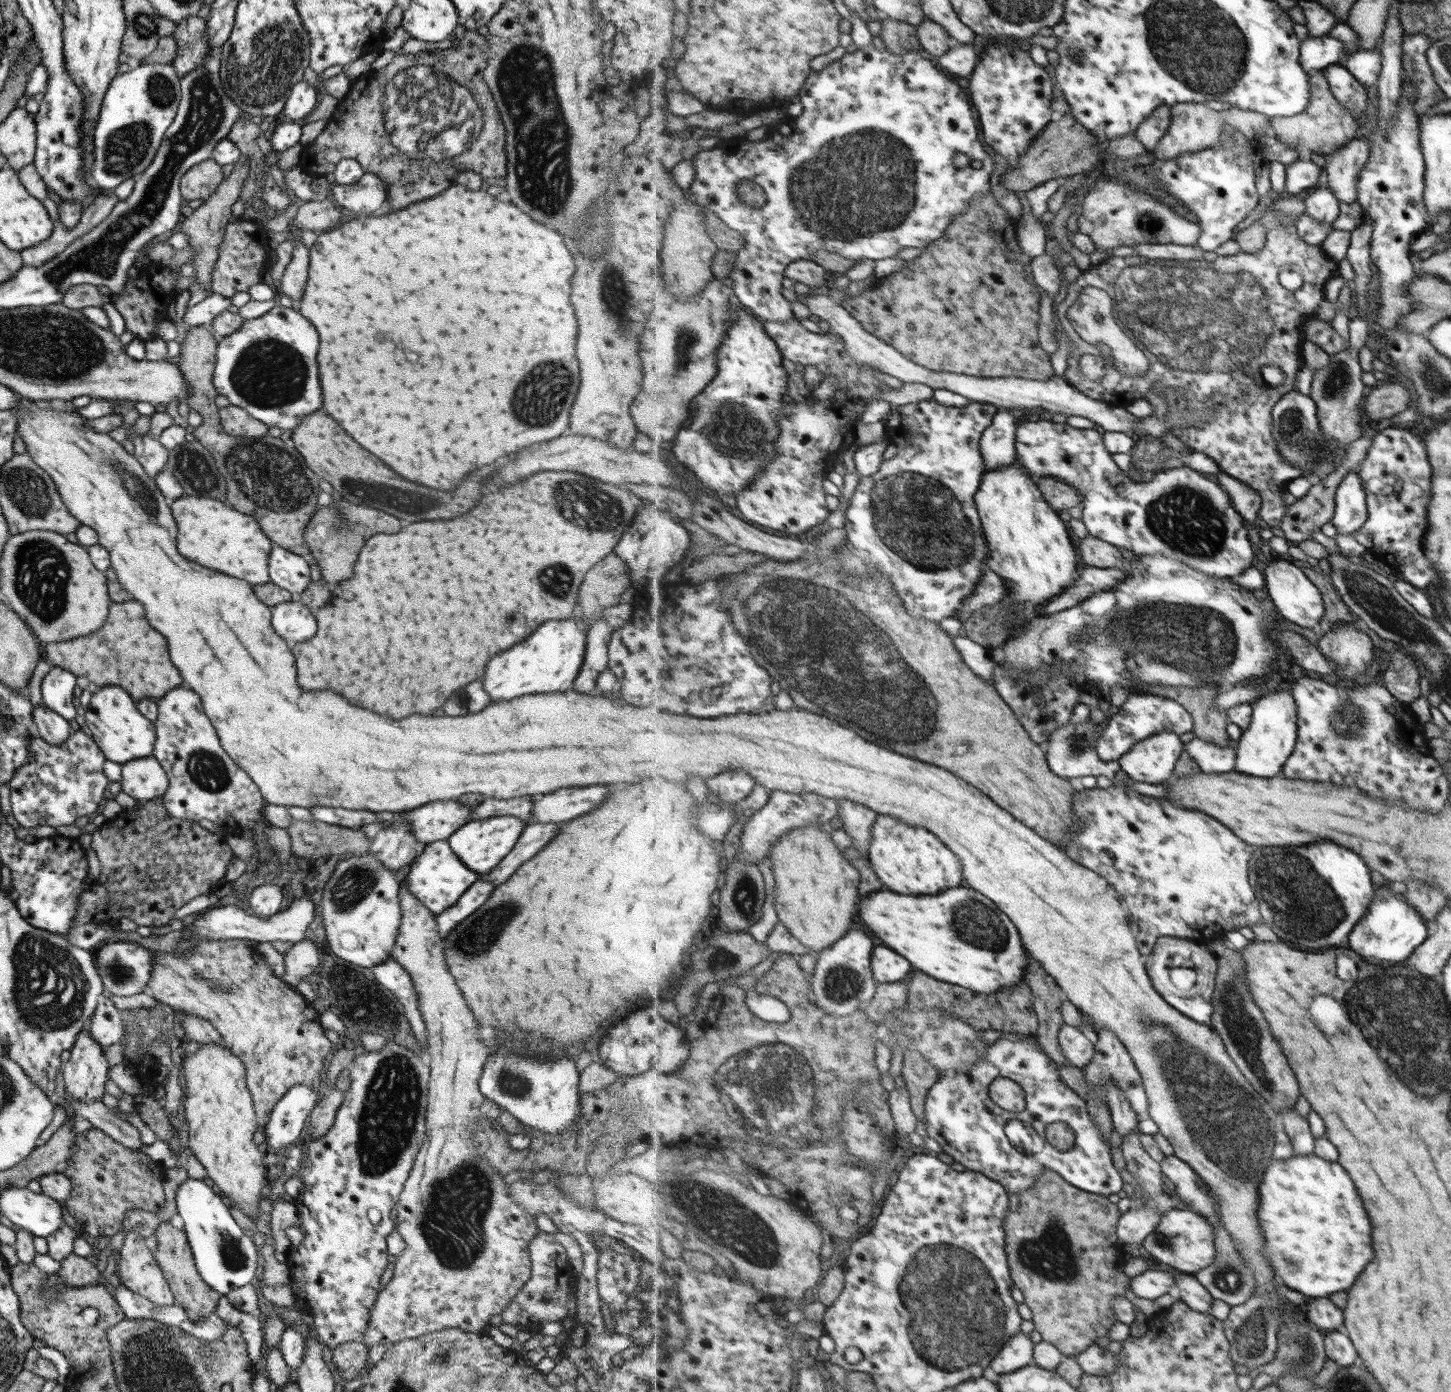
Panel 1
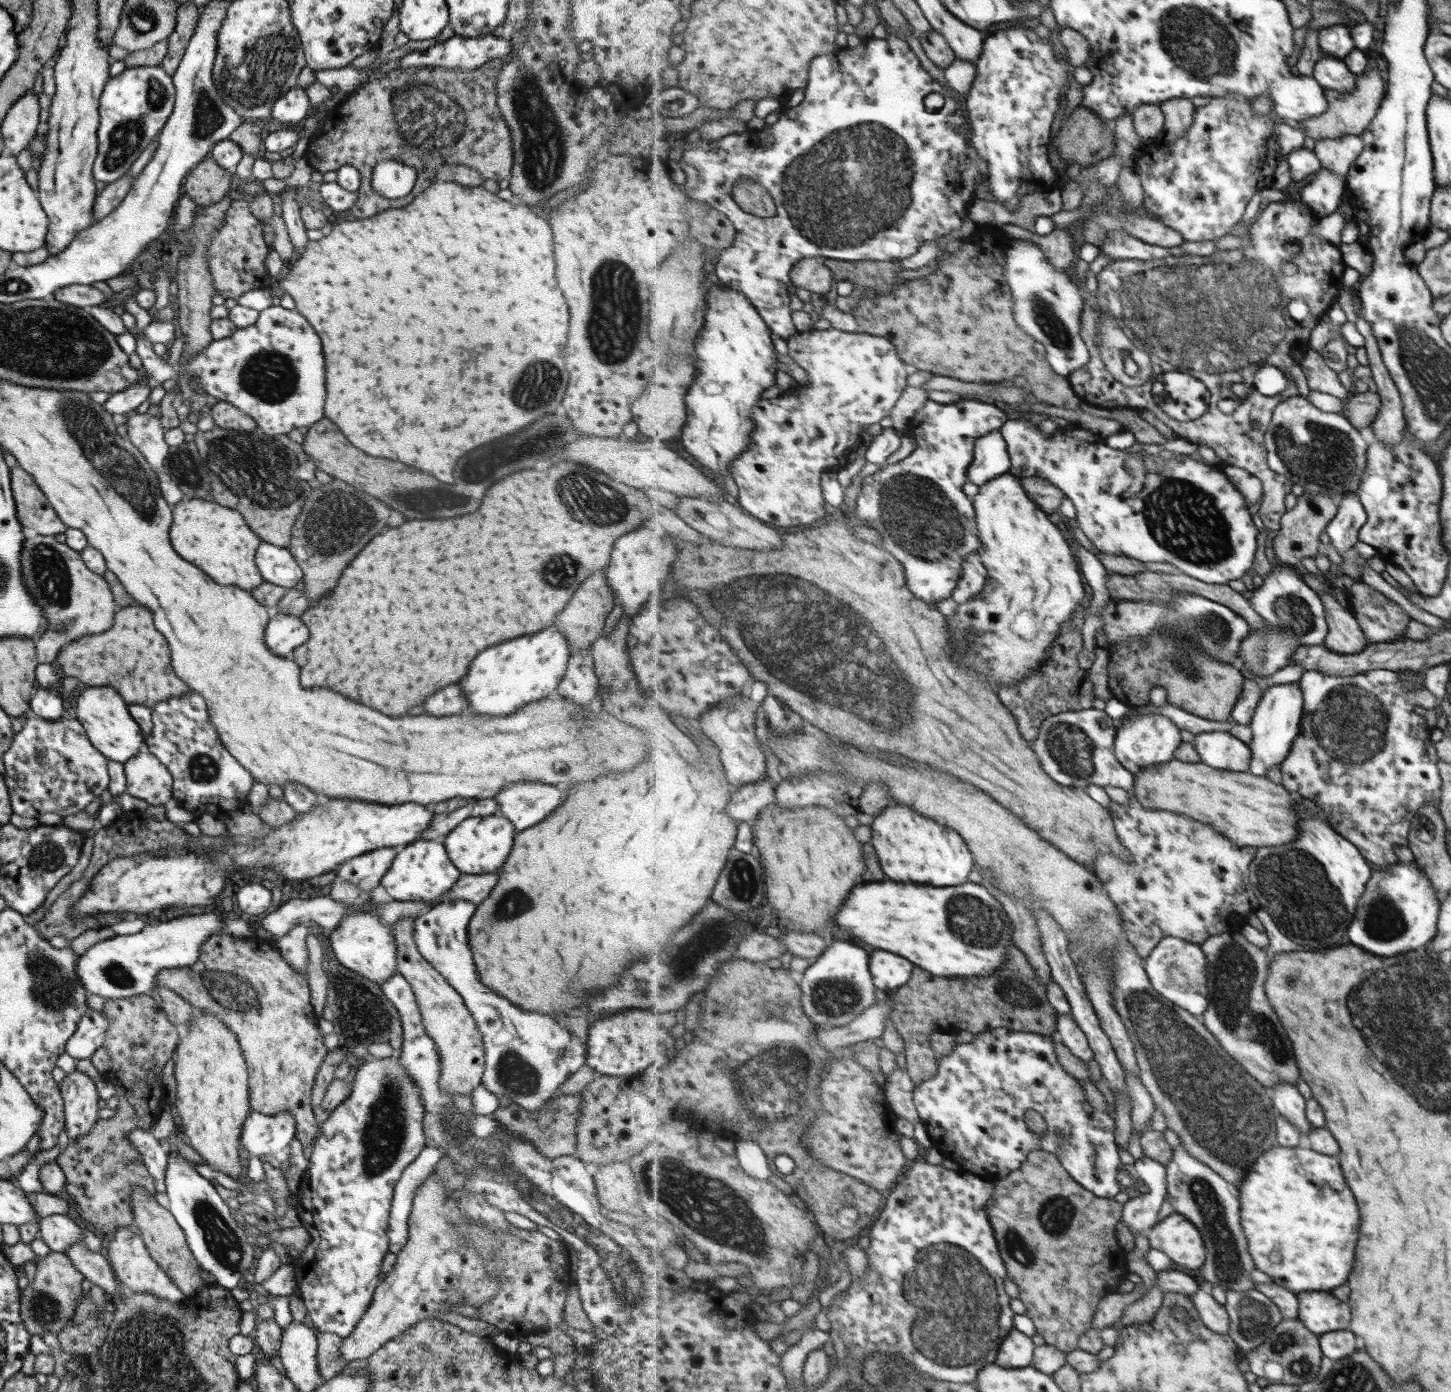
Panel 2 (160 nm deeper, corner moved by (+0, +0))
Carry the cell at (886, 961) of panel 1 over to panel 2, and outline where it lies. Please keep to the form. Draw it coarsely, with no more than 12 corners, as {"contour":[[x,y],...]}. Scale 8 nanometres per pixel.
{"contour":[[888,950],[871,956],[883,994],[911,982],[917,964]]}

